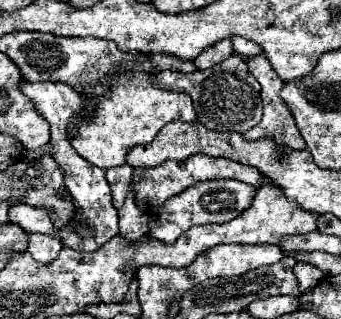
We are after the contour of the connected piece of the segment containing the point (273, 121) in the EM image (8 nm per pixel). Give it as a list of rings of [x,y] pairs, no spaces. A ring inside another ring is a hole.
[[[264,54],[254,56],[248,60],[248,70],[262,86],[262,102],[264,102],[264,116],[262,120],[244,134],[246,140],[260,140],[260,138],[274,138],[278,144],[288,146],[292,150],[304,150],[306,142],[292,118],[288,114],[288,106],[280,100],[280,90],[284,82],[272,70],[268,58]]]

